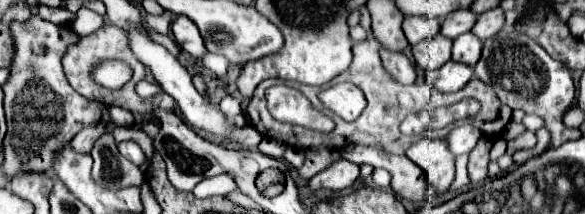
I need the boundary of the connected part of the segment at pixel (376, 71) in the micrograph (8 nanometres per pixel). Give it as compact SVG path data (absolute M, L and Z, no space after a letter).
M367 38L363 42L353 42L353 60L349 64L349 68L339 74L333 82L355 82L355 86L359 86L367 98L367 108L363 110L363 114L355 120L355 122L345 122L343 118L335 116L331 110L327 110L317 94L319 94L319 88L315 86L307 86L307 84L299 84L299 82L293 82L291 86L301 90L309 100L311 104L321 110L323 114L331 116L333 122L335 122L335 130L331 134L321 134L317 142L321 142L323 146L327 144L329 148L343 148L347 144L381 144L387 152L391 154L405 154L405 150L417 142L417 138L413 136L403 136L399 132L399 124L401 120L407 116L407 114L413 114L413 112L421 112L421 110L427 110L431 108L431 96L435 94L435 88L427 82L423 84L411 84L411 86L401 86L397 84L381 66L381 58L379 58L379 42L375 38Z

